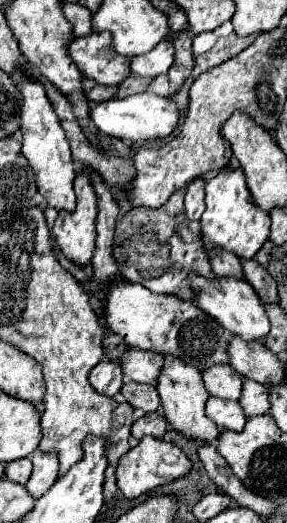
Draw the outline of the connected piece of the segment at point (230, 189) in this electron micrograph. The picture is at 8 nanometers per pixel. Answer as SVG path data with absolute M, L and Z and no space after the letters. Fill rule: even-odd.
M229 169L221 171L217 177L213 177L207 183L201 183L201 179L189 183L187 195L185 195L185 215L191 221L201 223L201 241L205 251L209 253L213 247L235 253L241 259L253 259L255 253L263 247L263 243L269 237L269 213L259 209L251 193L245 185L245 175L241 169ZM207 191L207 195L205 195ZM205 209L205 213L203 213Z

